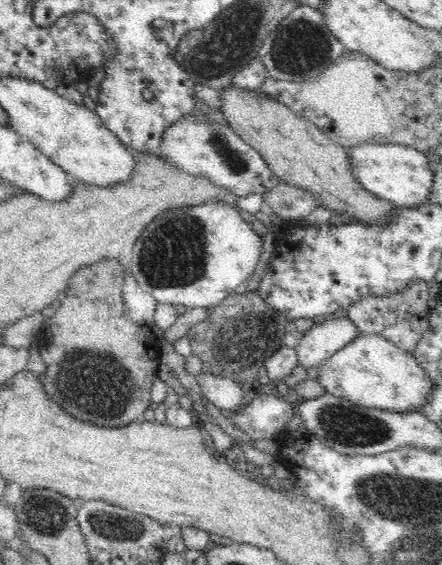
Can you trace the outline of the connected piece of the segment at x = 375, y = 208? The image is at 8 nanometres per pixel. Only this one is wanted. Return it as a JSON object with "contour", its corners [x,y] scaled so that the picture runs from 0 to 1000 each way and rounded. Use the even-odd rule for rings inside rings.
{"contour":[[[523,147],[502,161],[495,196],[507,200],[511,218],[593,276],[593,283],[638,324],[710,340],[724,350],[724,363],[760,379],[785,377],[819,396],[880,393],[896,377],[900,365],[828,338],[810,324],[808,313],[794,304],[787,264],[742,246],[704,214],[584,159],[550,161]]]}

